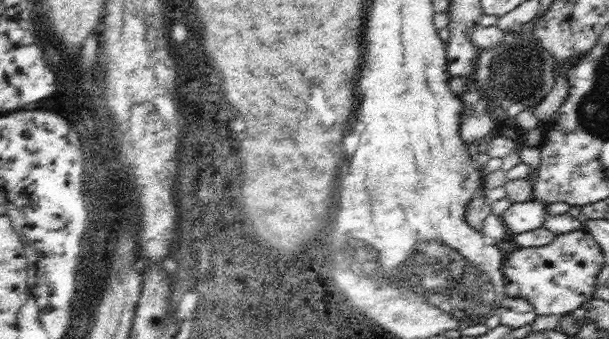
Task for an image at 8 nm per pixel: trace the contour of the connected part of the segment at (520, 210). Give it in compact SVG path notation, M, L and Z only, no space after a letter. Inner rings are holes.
M530 199L526 203L514 203L514 205L510 205L502 213L502 219L504 219L504 225L508 227L508 231L514 233L514 235L518 235L518 233L540 229L542 223L544 223L542 213L544 213L542 205L534 203Z

